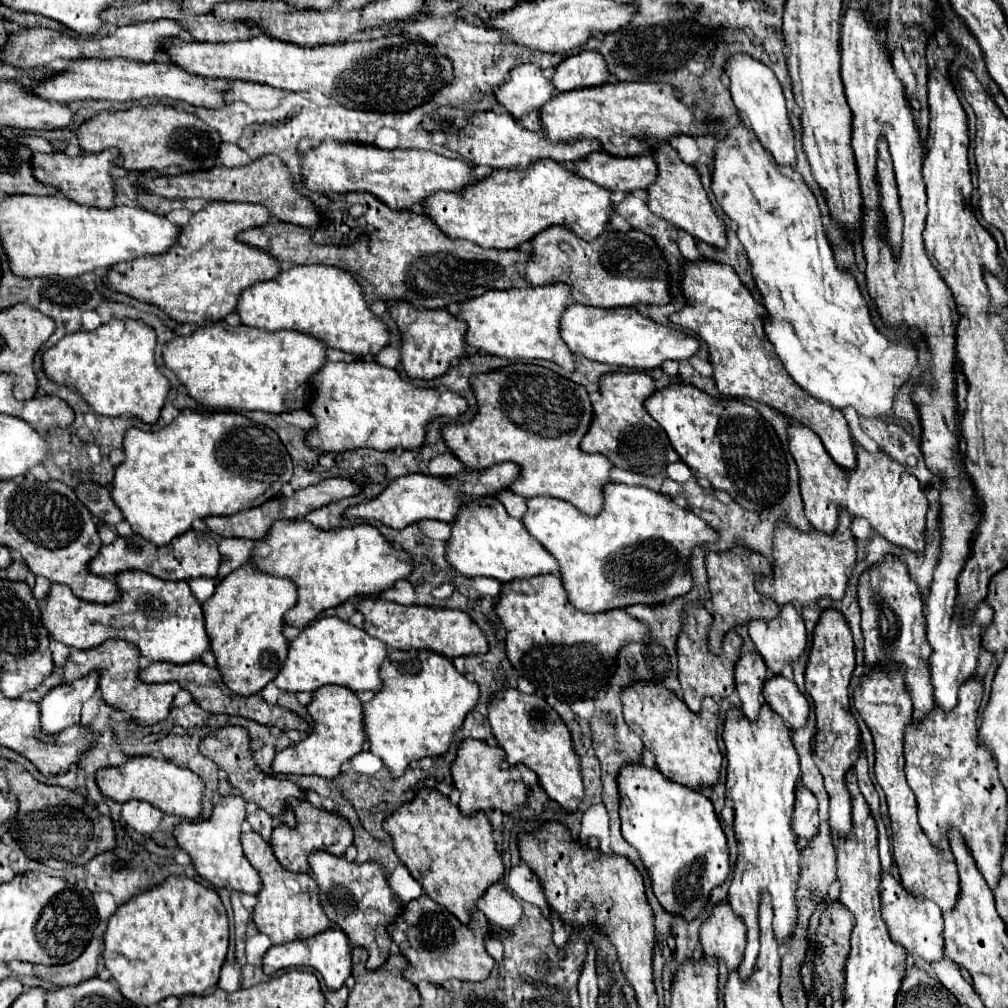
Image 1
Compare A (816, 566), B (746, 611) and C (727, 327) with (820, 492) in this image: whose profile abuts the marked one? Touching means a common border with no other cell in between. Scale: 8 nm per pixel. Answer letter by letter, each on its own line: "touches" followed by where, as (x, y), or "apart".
A: touches (836, 521)
B: apart
C: touches (826, 449)

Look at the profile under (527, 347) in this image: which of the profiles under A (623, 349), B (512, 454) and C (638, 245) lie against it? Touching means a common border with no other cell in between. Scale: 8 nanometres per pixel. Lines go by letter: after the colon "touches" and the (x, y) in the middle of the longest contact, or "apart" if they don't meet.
A: touches (560, 334)
B: touches (519, 359)
C: touches (556, 283)

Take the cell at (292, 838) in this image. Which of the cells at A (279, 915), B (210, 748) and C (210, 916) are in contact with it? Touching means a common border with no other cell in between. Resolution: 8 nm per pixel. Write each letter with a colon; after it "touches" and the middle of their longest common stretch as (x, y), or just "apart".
A: touches (282, 865)
B: touches (292, 812)
C: apart

